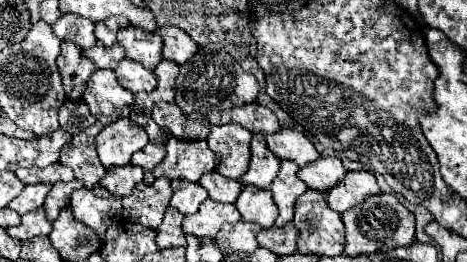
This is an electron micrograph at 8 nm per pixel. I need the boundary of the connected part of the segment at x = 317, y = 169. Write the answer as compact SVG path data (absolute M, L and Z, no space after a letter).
M319 157L315 163L299 169L297 175L303 183L307 183L309 189L327 193L331 187L341 183L345 177L345 167L339 157Z

